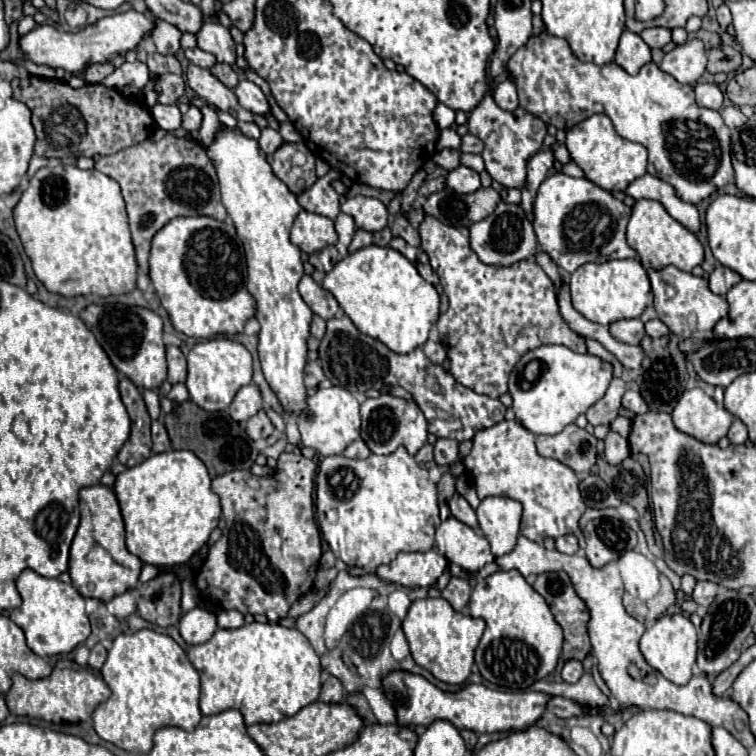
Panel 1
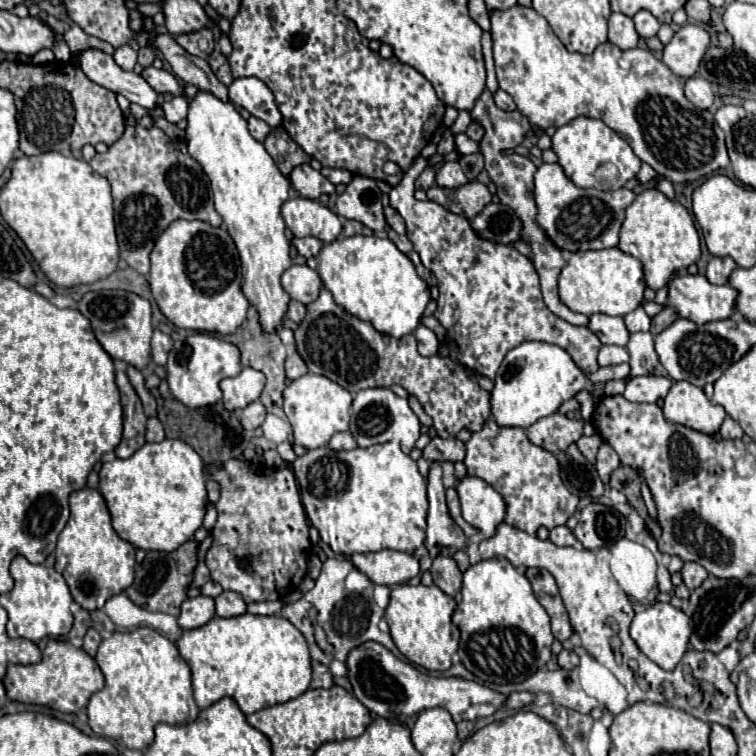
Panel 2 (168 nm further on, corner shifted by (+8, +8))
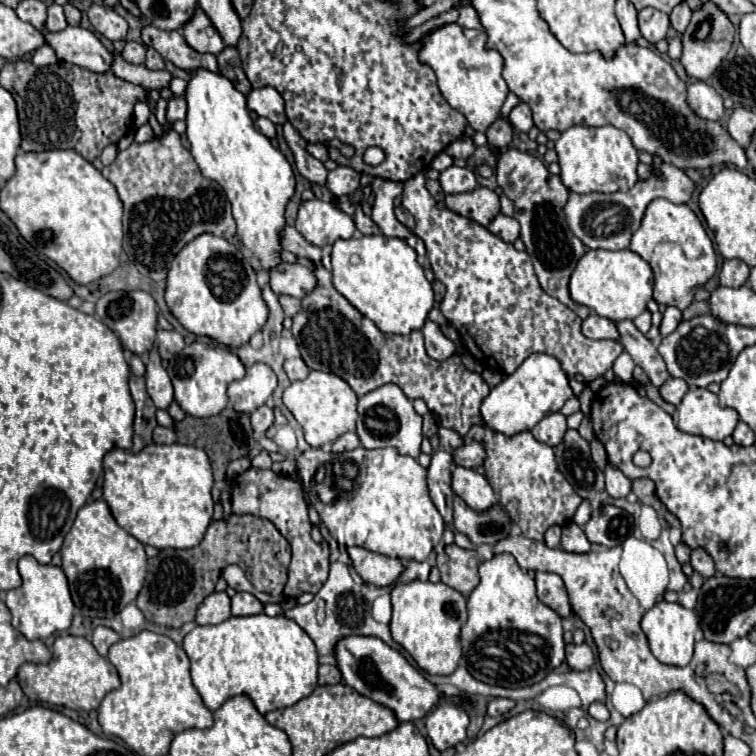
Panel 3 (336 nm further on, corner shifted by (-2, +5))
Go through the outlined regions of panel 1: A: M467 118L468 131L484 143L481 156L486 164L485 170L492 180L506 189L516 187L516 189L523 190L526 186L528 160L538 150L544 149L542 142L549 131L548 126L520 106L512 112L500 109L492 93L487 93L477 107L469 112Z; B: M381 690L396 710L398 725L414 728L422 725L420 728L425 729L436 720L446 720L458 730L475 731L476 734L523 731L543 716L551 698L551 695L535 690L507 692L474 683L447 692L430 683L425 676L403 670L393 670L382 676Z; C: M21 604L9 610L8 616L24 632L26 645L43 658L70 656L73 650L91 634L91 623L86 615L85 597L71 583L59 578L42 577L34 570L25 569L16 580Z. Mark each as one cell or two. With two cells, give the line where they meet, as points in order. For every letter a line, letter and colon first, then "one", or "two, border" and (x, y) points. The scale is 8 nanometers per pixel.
A: one
B: one
C: one

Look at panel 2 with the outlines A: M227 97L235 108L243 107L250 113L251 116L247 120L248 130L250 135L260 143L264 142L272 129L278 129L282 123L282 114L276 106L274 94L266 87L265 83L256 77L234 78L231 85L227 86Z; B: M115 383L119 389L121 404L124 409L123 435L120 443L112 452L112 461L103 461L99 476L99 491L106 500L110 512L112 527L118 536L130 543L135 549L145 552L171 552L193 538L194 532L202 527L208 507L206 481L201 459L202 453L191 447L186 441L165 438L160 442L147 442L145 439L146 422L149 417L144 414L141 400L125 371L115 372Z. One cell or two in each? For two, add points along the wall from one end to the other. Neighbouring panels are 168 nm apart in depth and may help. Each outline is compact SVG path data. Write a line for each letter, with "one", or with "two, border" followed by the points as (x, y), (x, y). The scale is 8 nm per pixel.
A: two, border (251, 116), (261, 118), (271, 129)
B: two, border (146, 441), (127, 458), (113, 457)

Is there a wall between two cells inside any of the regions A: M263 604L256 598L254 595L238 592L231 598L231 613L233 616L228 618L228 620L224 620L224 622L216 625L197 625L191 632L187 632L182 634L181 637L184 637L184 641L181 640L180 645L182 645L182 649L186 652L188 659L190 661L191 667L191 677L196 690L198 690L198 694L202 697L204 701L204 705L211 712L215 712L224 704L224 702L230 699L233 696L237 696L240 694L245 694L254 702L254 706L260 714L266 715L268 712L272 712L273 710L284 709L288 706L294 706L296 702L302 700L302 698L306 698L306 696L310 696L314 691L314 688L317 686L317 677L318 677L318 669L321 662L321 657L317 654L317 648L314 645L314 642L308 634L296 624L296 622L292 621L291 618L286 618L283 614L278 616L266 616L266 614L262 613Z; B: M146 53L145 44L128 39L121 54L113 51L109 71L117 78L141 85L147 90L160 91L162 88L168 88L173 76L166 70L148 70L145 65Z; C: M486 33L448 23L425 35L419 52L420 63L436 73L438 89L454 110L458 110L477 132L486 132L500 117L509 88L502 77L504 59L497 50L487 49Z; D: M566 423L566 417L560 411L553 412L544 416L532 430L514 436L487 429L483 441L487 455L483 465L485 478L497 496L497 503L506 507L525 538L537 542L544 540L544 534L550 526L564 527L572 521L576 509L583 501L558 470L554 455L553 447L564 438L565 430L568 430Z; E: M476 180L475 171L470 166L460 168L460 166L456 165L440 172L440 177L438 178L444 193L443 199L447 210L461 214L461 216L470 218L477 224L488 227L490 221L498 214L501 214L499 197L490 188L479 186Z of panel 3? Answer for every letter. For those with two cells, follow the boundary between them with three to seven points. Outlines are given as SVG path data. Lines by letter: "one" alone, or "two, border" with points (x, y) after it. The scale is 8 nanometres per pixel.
A: two, border (261, 613), (247, 615), (233, 616)
B: two, border (120, 55), (131, 63), (144, 65)
C: one
D: two, border (528, 431), (538, 440), (552, 447)
E: two, border (478, 186), (469, 191), (447, 193), (444, 195)

